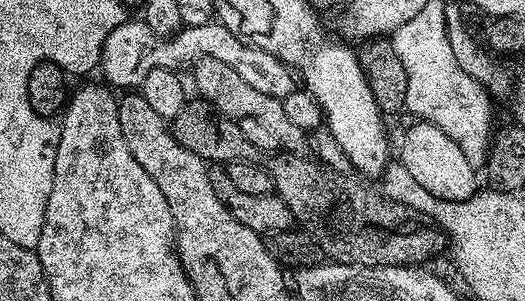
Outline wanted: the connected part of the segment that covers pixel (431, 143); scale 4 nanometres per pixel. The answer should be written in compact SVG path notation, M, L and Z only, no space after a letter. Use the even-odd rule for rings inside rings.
M417 121L403 129L402 136L404 140L400 143L400 163L415 186L426 189L426 193L442 201L466 201L476 194L477 168L466 161L462 149L458 149L458 145L454 145L454 141L450 141L450 137L446 137L446 133L438 129L438 125Z

